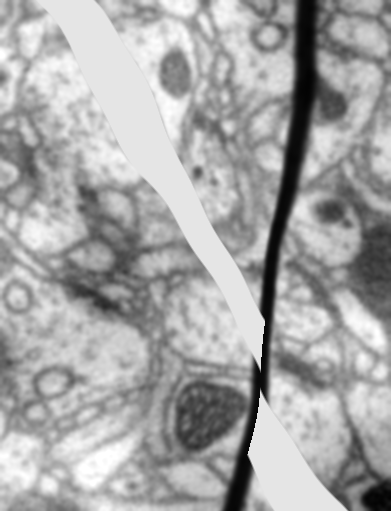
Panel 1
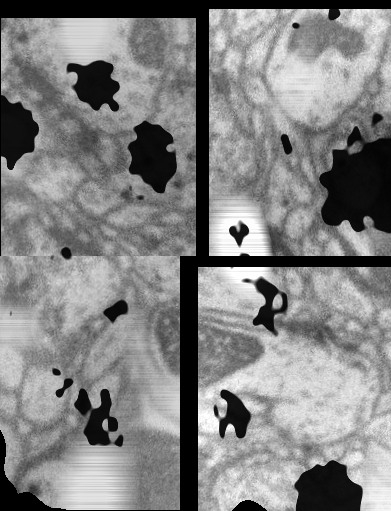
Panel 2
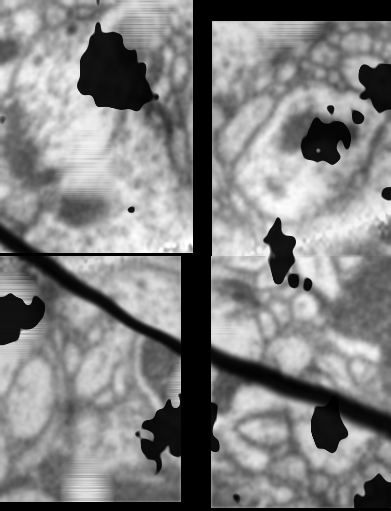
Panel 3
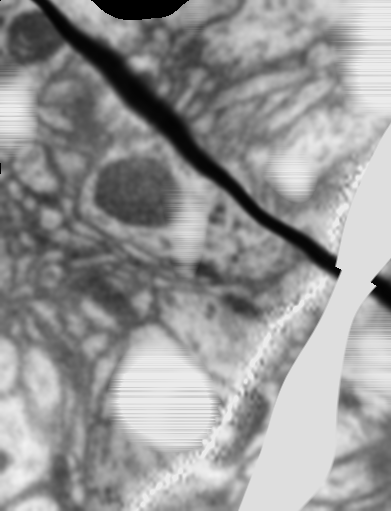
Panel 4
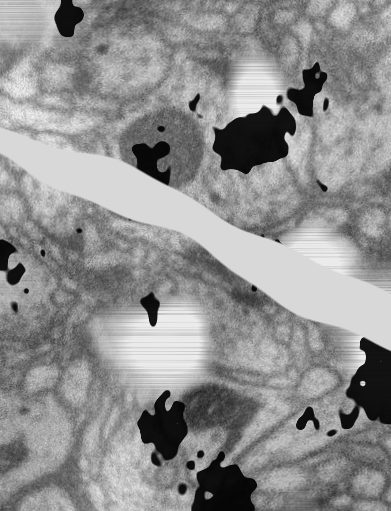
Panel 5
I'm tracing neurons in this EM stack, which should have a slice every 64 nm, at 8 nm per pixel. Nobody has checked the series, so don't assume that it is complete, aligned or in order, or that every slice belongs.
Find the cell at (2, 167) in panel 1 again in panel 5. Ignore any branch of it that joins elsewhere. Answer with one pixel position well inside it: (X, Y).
(55, 203)

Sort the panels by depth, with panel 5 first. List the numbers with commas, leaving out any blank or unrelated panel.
5, 4, 3, 2, 1

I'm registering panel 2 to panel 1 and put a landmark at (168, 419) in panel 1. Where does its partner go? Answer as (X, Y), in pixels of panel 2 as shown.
(150, 341)

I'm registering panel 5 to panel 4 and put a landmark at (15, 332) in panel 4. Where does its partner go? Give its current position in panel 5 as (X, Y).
(57, 363)

